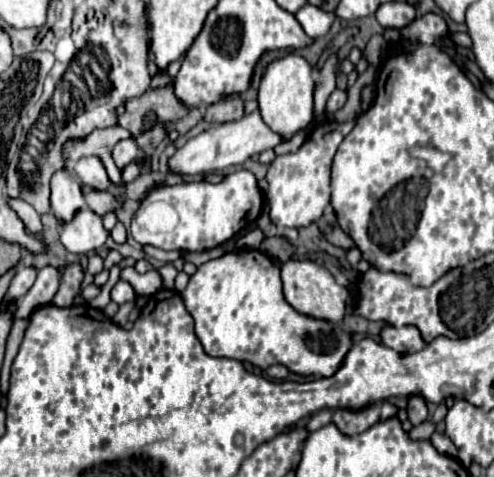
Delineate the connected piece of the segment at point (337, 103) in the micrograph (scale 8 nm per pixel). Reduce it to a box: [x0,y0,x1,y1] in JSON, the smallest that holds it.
[326,89,346,113]

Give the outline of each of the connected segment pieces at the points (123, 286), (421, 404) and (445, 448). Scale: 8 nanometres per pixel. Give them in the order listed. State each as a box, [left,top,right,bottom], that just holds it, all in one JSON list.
[[110,281,136,305],[406,395,428,425],[431,431,458,457]]

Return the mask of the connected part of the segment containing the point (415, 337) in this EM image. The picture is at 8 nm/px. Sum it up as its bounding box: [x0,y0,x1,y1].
[382,325,426,355]

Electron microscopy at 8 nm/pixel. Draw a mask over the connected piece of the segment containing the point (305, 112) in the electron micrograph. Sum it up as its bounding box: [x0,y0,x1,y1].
[258,53,314,139]

